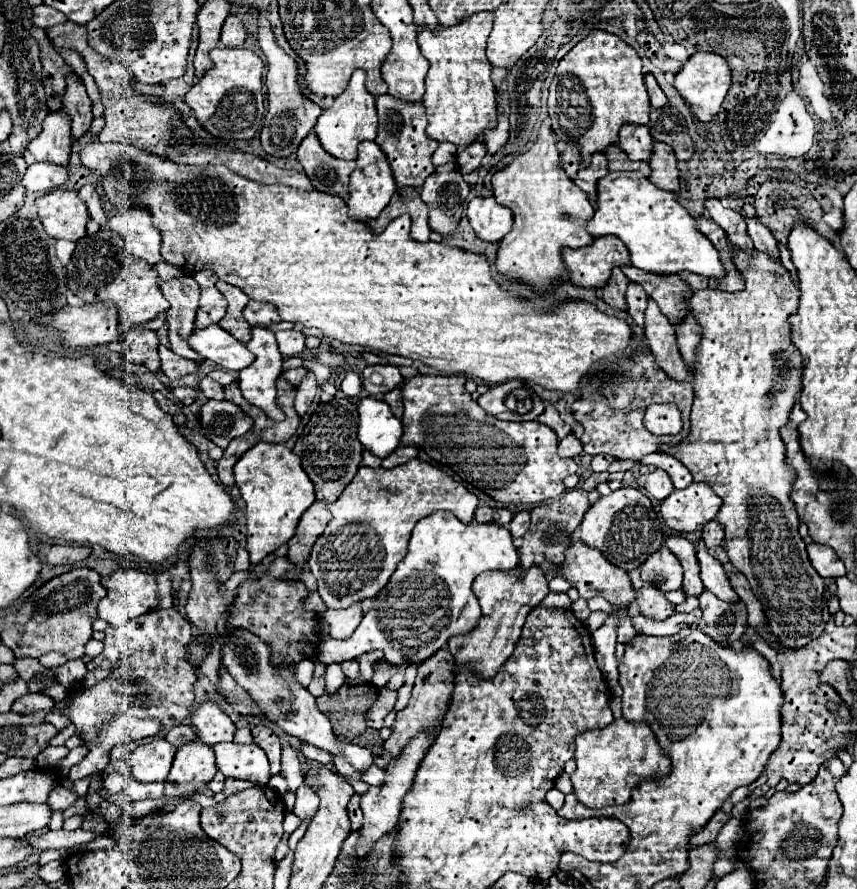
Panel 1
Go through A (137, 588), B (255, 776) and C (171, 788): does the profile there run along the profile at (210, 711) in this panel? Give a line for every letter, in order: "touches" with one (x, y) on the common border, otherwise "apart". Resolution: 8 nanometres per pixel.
A: apart
B: touches (222, 741)
C: touches (205, 743)

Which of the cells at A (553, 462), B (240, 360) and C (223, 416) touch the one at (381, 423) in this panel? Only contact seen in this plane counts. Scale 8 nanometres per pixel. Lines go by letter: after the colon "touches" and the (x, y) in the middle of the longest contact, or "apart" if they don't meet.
A: touches (402, 432)
B: apart
C: apart

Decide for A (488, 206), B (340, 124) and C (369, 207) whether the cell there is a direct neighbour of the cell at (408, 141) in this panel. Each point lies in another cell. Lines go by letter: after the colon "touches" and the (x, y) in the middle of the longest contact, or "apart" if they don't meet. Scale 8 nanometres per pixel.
A: apart
B: touches (377, 118)
C: touches (387, 163)

